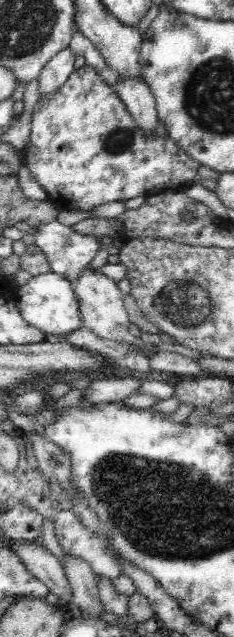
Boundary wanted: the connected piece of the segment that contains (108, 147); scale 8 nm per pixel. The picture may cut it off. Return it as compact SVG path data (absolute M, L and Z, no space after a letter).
M85 65L77 70L74 70L65 81L64 85L58 89L58 93L54 94L54 97L49 97L47 100L38 101L38 105L35 107L31 115L31 134L30 141L27 146L22 150L23 156L25 157L24 162L30 170L31 176L34 181L37 181L46 190L47 197L50 203L58 210L66 211L84 211L93 210L95 207L100 207L110 201L126 201L126 199L132 199L132 197L138 197L140 195L152 196L156 193L160 193L165 190L181 191L187 186L190 186L194 181L199 180L197 175L198 167L200 164L197 161L192 160L188 154L184 153L182 148L178 147L174 140L170 137L162 138L160 136L152 136L151 138L144 140L142 132L138 130L138 127L134 125L130 113L126 109L124 102L117 97L117 93L113 87L105 85L102 79L96 71Z

